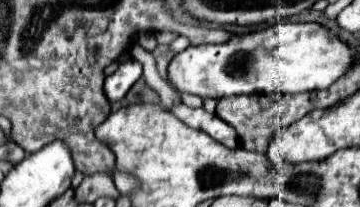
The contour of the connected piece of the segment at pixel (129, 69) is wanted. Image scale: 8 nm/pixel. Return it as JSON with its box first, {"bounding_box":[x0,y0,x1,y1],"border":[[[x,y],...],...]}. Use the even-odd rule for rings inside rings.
{"bounding_box":[105,59,143,103],"border":[[[129,59],[125,61],[113,75],[105,77],[105,97],[109,103],[115,103],[115,101],[121,101],[127,91],[133,87],[133,83],[143,75],[143,67],[139,61],[135,59]]]}

